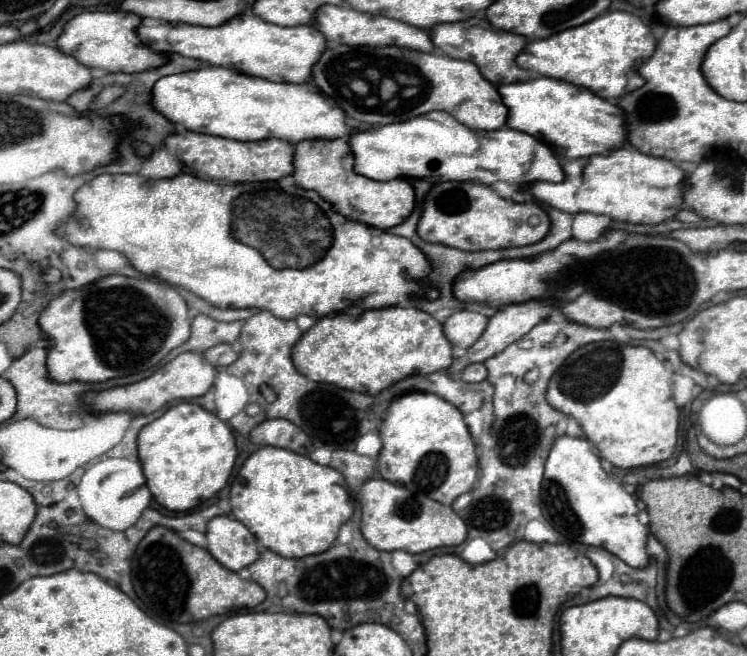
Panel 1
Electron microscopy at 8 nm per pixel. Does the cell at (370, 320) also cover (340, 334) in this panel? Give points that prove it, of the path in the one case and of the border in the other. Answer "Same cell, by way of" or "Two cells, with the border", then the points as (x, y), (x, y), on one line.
Same cell, by way of (354, 332)

